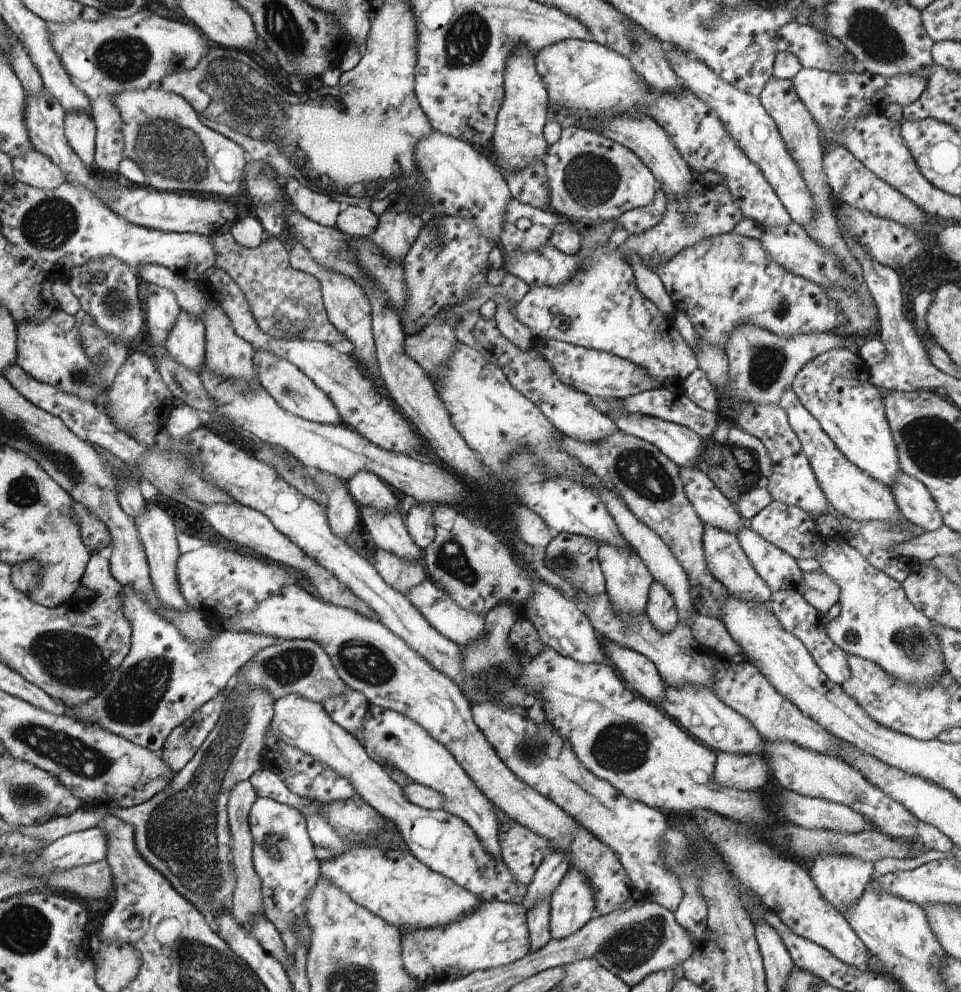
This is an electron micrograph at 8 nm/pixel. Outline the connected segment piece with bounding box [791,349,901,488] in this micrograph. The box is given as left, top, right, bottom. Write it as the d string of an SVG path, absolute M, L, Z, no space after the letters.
M832 349L809 360L796 374L791 388L838 450L873 479L891 488L901 468L885 415L884 391L870 382L869 369L860 355L850 349Z

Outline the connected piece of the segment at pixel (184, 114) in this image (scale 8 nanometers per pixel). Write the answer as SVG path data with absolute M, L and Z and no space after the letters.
M156 84L143 91L124 89L114 96L113 103L120 109L123 120L124 158L131 158L143 170L148 176L149 186L161 191L196 193L203 196L217 196L221 200L230 200L230 202L238 201L249 159L245 149L230 137L206 126L193 105L184 97L166 92Z

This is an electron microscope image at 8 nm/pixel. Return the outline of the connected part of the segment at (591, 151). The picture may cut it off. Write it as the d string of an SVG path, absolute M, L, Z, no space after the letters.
M566 126L557 143L549 145L544 156L549 184L549 209L570 222L615 221L633 208L653 202L658 182L650 168L634 151L596 132Z

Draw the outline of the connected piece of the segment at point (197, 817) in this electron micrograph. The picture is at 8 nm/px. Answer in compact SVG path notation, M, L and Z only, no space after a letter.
M238 673L227 687L231 689L229 690L228 700L226 700L226 704L224 704L224 710L222 710L220 718L218 719L217 726L209 732L208 738L201 744L201 748L198 750L197 754L189 760L189 763L186 764L182 770L179 770L176 773L176 776L173 778L169 786L166 787L164 791L154 795L152 800L139 804L137 807L130 807L127 809L118 808L118 812L115 814L119 819L134 826L136 846L138 850L140 850L140 854L149 862L149 864L155 869L160 870L160 872L170 880L170 884L174 885L174 888L176 888L178 892L182 893L182 896L185 896L188 900L192 901L198 909L211 912L214 917L219 913L228 910L226 904L230 902L232 892L236 890L237 886L236 876L234 876L235 868L232 868L232 862L230 862L231 828L228 826L228 794L231 794L233 788L236 787L238 783L249 780L254 772L261 770L262 756L270 750L266 743L266 735L268 735L270 730L269 724L272 722L273 716L276 714L276 700L274 700L271 692L263 688L249 685L244 677L238 676Z

